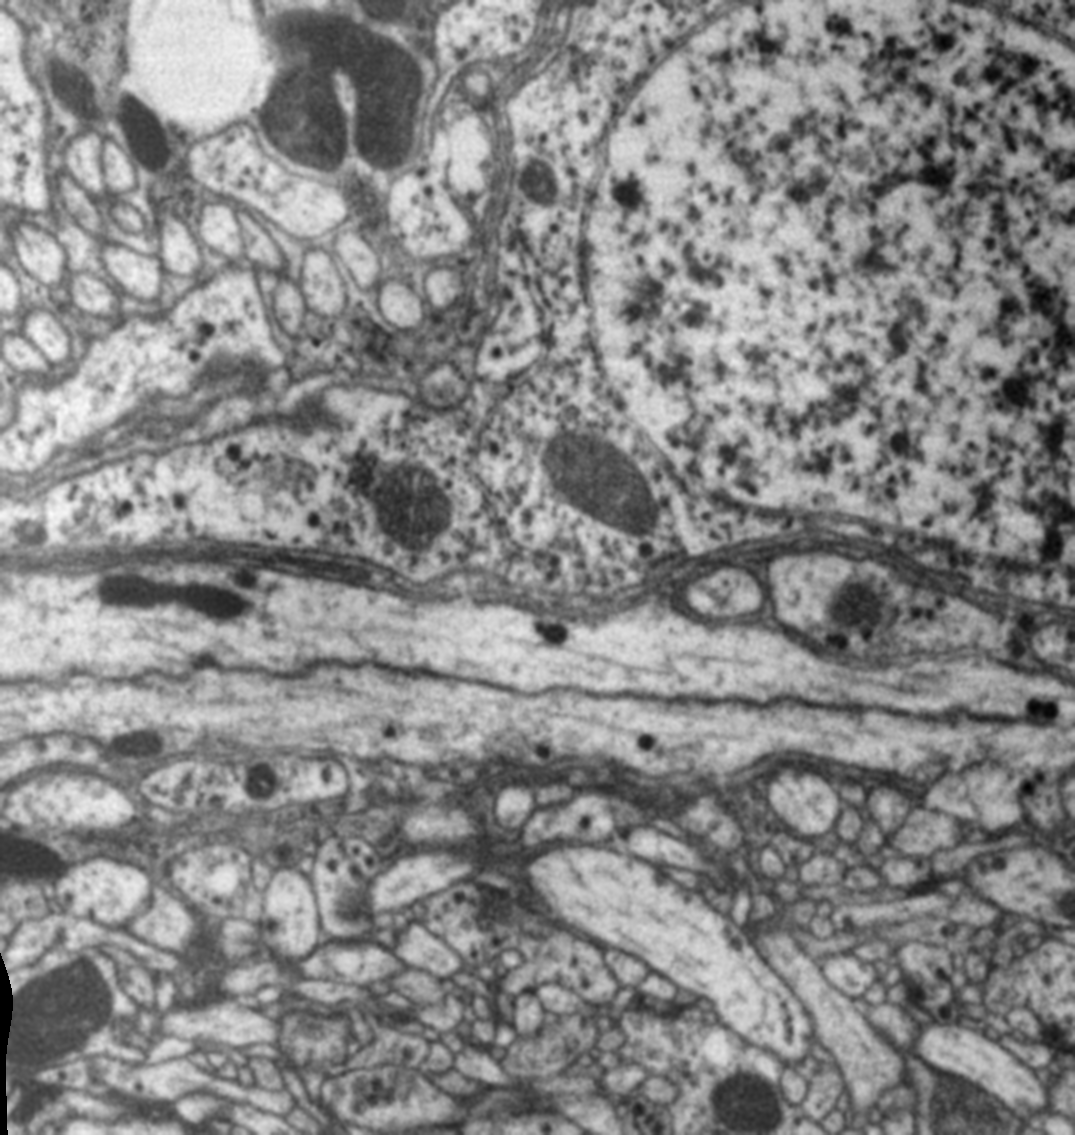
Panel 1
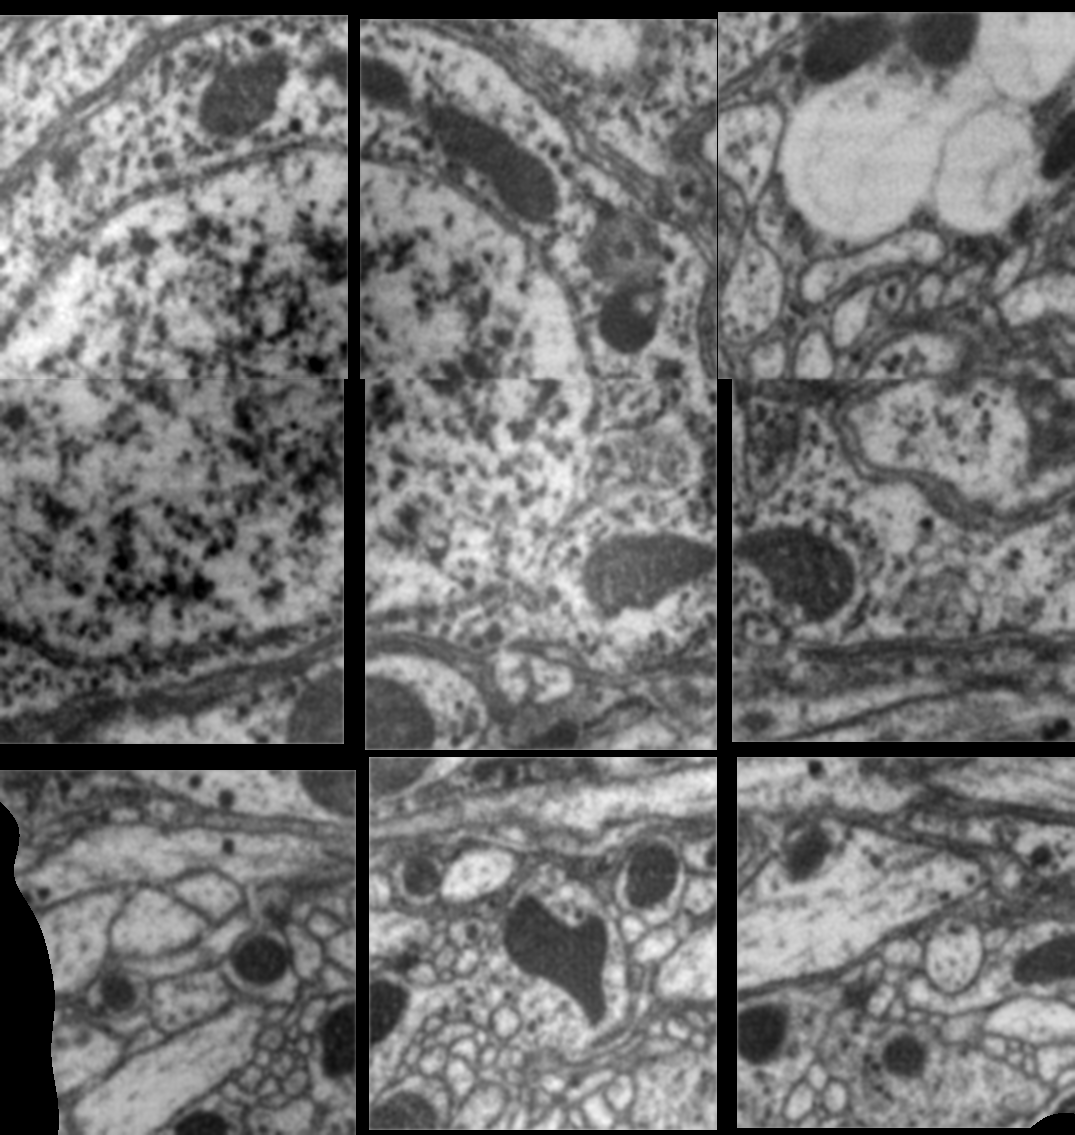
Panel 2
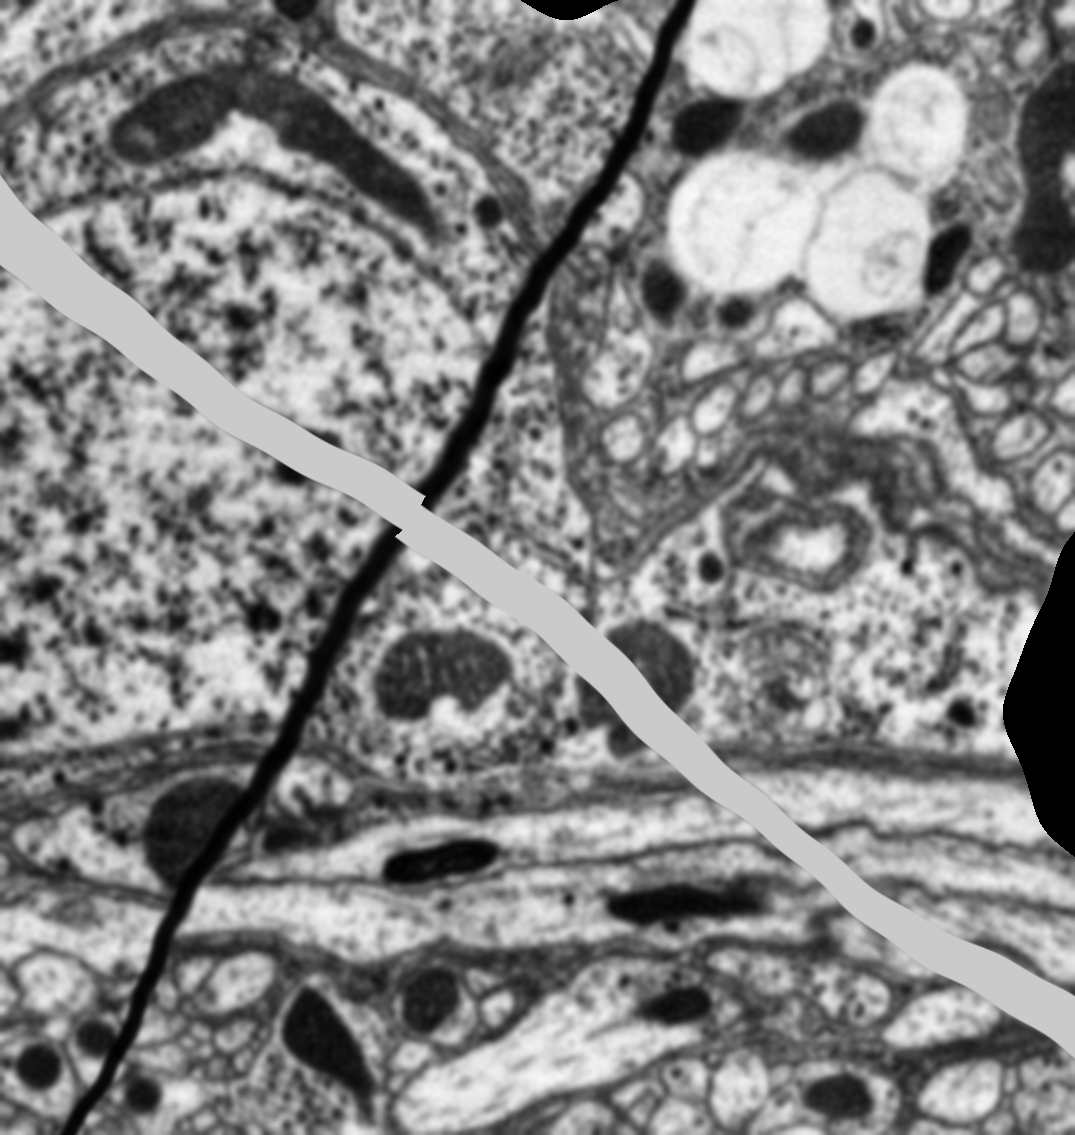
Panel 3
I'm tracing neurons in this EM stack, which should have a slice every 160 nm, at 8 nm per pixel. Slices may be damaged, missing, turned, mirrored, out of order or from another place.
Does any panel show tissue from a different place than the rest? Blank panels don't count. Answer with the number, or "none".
none

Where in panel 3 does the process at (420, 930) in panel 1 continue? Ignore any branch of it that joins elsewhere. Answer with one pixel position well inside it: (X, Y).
(676, 1122)

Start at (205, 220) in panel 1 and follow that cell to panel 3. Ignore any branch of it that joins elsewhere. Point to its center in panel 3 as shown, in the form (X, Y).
(867, 377)

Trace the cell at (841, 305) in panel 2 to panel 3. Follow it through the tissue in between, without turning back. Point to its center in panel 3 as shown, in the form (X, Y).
(714, 408)

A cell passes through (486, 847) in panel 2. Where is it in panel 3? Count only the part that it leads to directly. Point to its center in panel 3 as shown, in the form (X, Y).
(242, 979)

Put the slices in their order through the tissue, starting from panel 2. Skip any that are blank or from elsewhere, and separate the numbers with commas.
2, 3, 1

